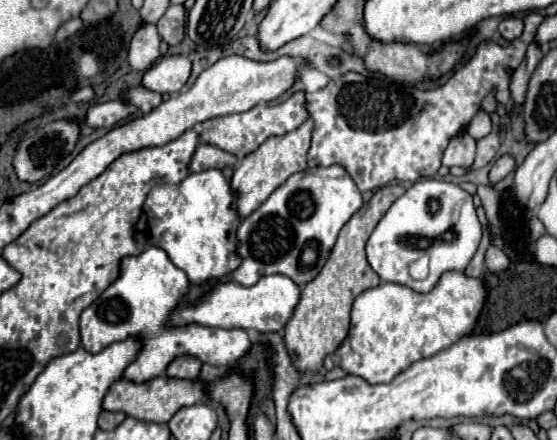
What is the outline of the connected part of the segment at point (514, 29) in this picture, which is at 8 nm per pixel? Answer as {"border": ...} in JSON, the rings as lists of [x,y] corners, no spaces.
{"border":[[[506,17],[506,19],[500,21],[498,31],[500,31],[500,35],[502,35],[504,39],[512,41],[512,39],[520,37],[522,27],[524,27],[524,25],[522,25],[522,19],[518,19],[518,17]]]}

